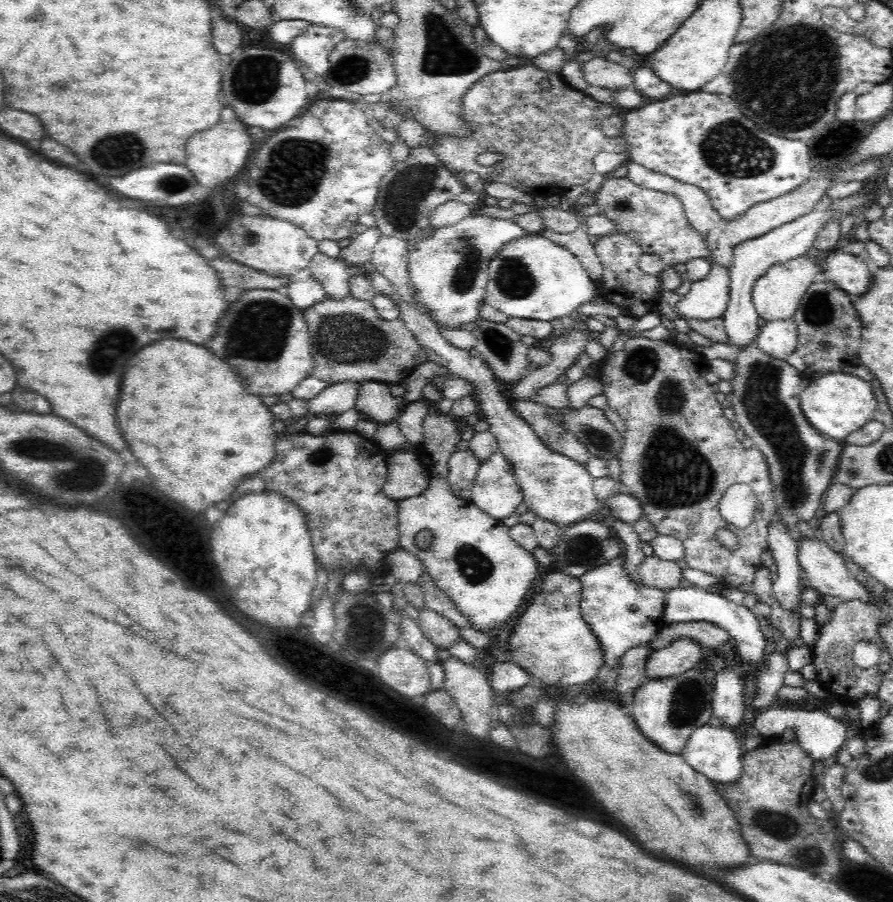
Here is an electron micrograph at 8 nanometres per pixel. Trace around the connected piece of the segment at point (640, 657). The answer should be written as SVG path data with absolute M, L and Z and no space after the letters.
M646 643L634 646L624 653L616 680L616 694L626 694L626 692L634 694L635 690L644 682L647 678L646 664L651 651L650 643Z

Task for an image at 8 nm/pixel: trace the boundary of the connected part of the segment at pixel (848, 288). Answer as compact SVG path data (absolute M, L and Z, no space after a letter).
M836 251L822 262L822 271L825 272L826 281L832 281L852 299L872 288L872 273L860 256Z

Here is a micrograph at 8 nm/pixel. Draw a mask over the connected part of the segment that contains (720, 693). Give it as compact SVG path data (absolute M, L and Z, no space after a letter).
M722 668L713 675L713 721L731 728L740 724L747 705L744 703L744 681L730 670Z

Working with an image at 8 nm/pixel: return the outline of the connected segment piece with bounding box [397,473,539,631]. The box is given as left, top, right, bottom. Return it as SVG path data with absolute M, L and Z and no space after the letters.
M430 474L430 482L424 492L399 501L397 517L401 548L421 561L435 586L452 600L474 629L494 630L506 624L508 618L515 616L516 610L525 604L524 598L538 574L539 565L535 557L511 538L503 521L489 518L471 500L456 496L446 478Z

